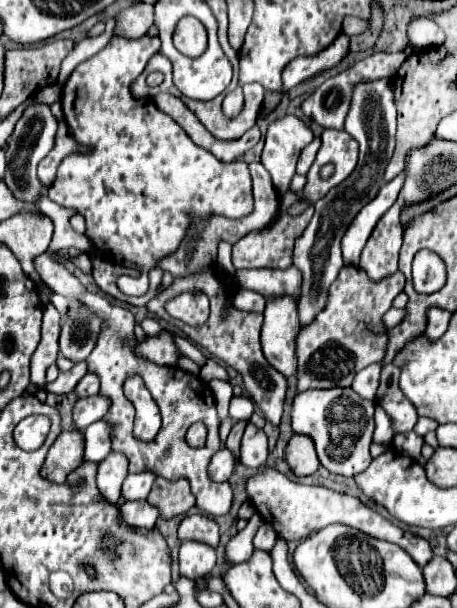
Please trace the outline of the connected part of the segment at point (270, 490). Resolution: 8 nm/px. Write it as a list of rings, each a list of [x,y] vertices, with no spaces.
[[[262,465],[258,469],[258,473],[254,473],[252,477],[246,479],[246,493],[263,520],[274,525],[278,537],[282,537],[286,541],[302,541],[326,525],[346,523],[370,537],[400,545],[416,561],[418,567],[424,567],[428,563],[428,559],[432,557],[430,543],[424,537],[402,531],[398,525],[384,519],[378,511],[364,505],[358,497],[338,493],[338,491],[322,487],[322,485],[302,485],[298,481],[288,479],[284,473],[280,473],[278,469],[270,467],[270,465]]]

